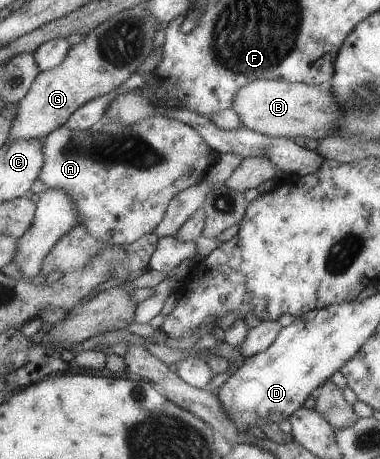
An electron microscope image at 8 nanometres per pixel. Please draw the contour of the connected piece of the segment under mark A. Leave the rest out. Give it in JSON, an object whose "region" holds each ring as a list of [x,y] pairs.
{"region":[[[158,113],[157,115],[146,117],[142,122],[136,124],[124,124],[106,119],[99,126],[86,130],[72,130],[66,124],[62,128],[55,130],[51,135],[48,135],[43,142],[42,149],[45,163],[39,180],[44,183],[45,188],[60,189],[67,192],[67,195],[74,201],[79,224],[93,237],[110,246],[126,246],[135,243],[144,235],[152,234],[165,219],[169,204],[174,200],[174,197],[177,197],[178,193],[200,184],[205,179],[210,166],[215,162],[217,157],[215,151],[210,148],[204,137],[192,125],[188,125],[188,123],[178,119],[170,118],[166,113]]]}

